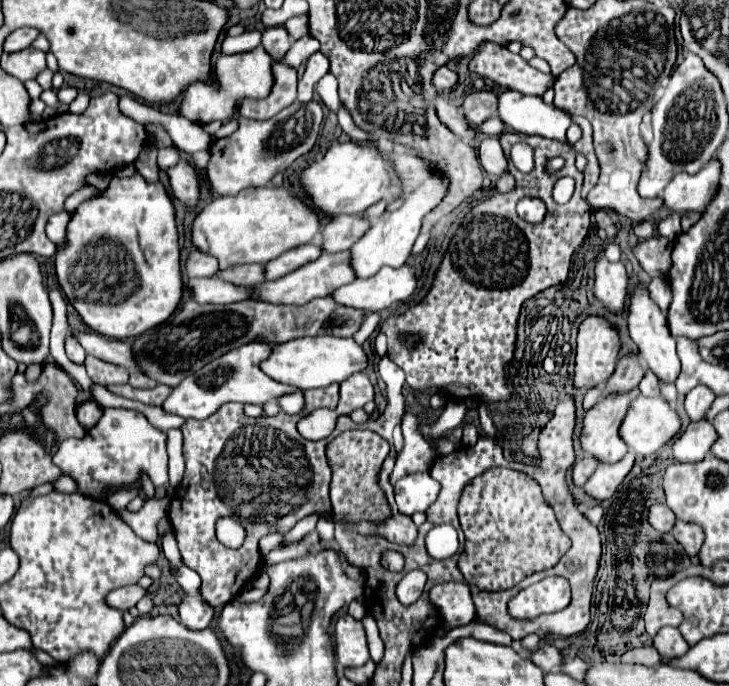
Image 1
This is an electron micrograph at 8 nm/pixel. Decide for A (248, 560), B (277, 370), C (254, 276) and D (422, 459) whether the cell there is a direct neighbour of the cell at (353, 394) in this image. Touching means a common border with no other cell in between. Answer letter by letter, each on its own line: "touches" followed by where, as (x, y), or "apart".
A: touches (338, 396)
B: touches (351, 375)
C: apart
D: apart

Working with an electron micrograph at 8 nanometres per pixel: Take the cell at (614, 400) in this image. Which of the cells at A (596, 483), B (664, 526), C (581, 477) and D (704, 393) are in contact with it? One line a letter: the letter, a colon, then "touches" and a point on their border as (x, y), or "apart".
A: touches (617, 461)
B: apart
C: touches (593, 457)
D: apart

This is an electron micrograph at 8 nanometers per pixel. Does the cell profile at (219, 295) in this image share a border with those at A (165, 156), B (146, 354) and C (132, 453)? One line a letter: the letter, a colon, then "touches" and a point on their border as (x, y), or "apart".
A: apart
B: touches (220, 303)
C: apart

